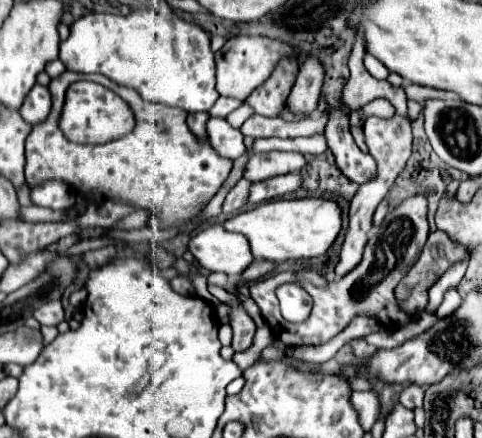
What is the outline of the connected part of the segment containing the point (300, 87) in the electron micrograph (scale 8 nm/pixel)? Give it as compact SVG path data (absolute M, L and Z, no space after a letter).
M306 55L306 59L300 61L298 79L288 95L288 105L296 115L310 115L318 107L320 89L324 83L324 65L318 63L318 59L312 59L312 55Z

